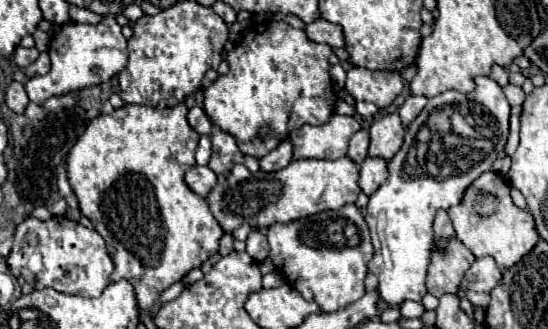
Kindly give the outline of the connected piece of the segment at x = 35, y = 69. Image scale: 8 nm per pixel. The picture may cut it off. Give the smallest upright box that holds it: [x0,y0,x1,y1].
[25,53,51,77]

